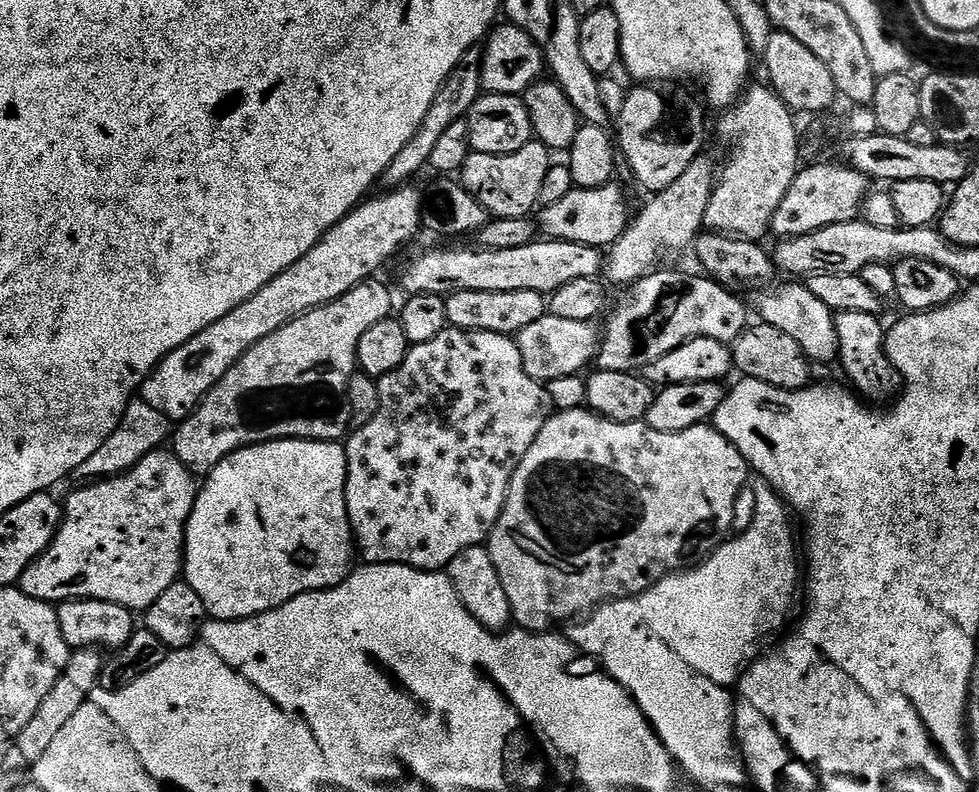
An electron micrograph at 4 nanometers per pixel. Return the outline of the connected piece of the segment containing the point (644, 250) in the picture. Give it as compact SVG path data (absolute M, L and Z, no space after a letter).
M701 154L692 161L690 166L686 166L686 172L682 174L682 178L678 178L678 182L673 182L671 186L666 186L666 190L649 195L647 197L648 201L644 204L644 209L637 216L635 213L631 217L626 231L612 243L612 247L607 249L606 252L602 276L609 285L611 285L610 283L624 284L623 286L635 284L636 281L641 280L643 276L647 276L649 272L653 271L659 265L656 263L667 252L676 252L679 248L686 247L687 244L689 247L695 241L704 228L704 214L714 183L714 168L712 172L712 164L707 160L706 156Z

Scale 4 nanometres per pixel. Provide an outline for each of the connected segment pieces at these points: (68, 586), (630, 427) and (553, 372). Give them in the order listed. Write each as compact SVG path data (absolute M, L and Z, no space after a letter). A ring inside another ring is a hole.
M157 450L146 454L142 462L138 462L129 472L122 472L118 476L97 479L95 482L85 483L77 492L72 492L62 504L62 519L60 529L56 531L52 545L21 574L18 587L30 598L59 602L61 600L101 600L102 602L114 602L118 606L128 608L133 614L143 613L166 590L166 586L177 583L181 579L184 566L184 528L192 513L192 507L196 501L198 484L193 473L188 471L182 461L170 450Z
M584 406L569 412L549 415L540 428L540 433L534 438L530 450L526 450L519 466L514 470L508 483L508 497L504 502L504 509L498 522L494 522L486 541L488 553L494 562L494 570L498 570L498 578L502 578L502 590L506 590L506 598L510 598L513 621L523 631L546 632L557 627L556 620L568 622L579 617L585 610L595 609L607 601L636 596L671 572L681 571L689 562L707 553L717 543L718 538L733 531L731 528L732 519L736 516L736 499L739 498L748 476L750 477L750 469L742 454L738 454L736 447L708 422L695 424L677 432L659 432L651 428L647 422L639 420L634 422L607 420Z
M545 314L538 318L538 322L526 326L515 337L516 345L522 356L522 366L530 378L547 382L554 378L566 378L583 373L588 363L593 363L602 343L601 333L596 332L597 325L589 321L575 321L573 319L558 318Z

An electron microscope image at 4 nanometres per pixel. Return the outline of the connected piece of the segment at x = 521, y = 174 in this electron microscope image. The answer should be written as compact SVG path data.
M534 138L529 144L522 146L522 150L514 150L514 154L469 152L466 162L460 167L458 179L467 192L474 194L474 198L482 202L489 217L497 220L528 218L537 211L538 193L542 190L546 170L550 170L552 165L551 151L542 141Z

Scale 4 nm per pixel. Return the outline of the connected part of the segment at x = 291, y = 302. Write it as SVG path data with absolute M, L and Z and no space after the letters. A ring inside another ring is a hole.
M416 186L394 188L385 191L383 193L385 196L373 195L357 204L308 253L302 258L298 258L298 262L294 262L294 266L282 270L282 274L278 274L270 282L266 282L266 286L262 286L262 290L258 290L258 294L246 298L246 302L242 302L242 306L234 306L234 310L230 310L230 314L226 314L226 318L218 318L218 322L206 326L198 334L194 334L194 338L190 338L182 346L175 348L170 355L164 357L159 366L140 385L139 395L150 406L154 406L154 410L166 414L169 422L184 420L203 402L204 395L253 346L262 342L262 338L268 338L270 334L274 334L274 330L278 330L286 322L298 318L303 312L309 312L322 307L323 304L334 302L338 298L342 298L342 294L354 290L354 286L358 286L364 280L373 279L379 273L376 271L391 258L392 254L402 244L414 239L416 231L418 233L421 231L422 192L419 187L417 189L412 187Z

